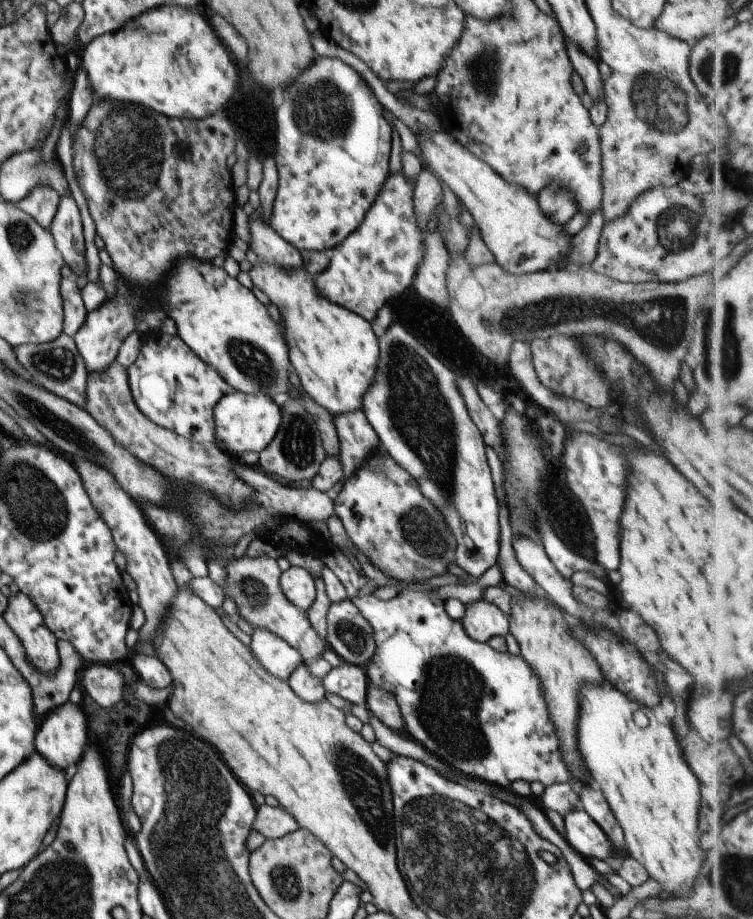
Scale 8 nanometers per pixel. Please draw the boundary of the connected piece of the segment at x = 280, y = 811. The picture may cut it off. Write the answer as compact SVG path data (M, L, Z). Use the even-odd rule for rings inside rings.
M268 804L257 806L256 820L252 829L260 832L266 839L276 839L298 830L298 822L294 816L290 816L288 810L281 805L270 806Z

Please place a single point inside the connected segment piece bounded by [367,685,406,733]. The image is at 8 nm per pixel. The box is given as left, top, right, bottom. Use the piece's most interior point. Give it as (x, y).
(384, 707)

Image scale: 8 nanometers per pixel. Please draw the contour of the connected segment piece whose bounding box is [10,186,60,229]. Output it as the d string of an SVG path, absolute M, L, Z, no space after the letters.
M36 186L18 202L10 201L12 206L27 212L42 228L50 229L58 210L60 196L50 186Z

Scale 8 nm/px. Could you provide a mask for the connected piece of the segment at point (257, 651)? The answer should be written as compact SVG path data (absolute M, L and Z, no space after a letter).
M254 628L251 637L252 656L264 666L268 674L287 681L290 674L302 664L300 652L266 628Z

